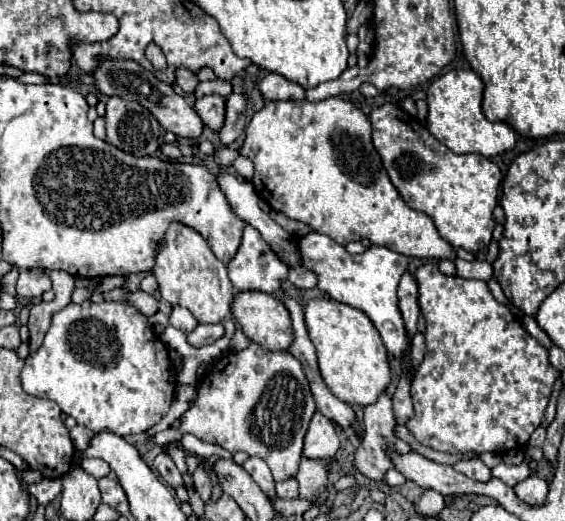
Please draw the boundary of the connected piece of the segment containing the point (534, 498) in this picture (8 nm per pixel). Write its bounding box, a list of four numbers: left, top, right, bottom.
[515,475,549,505]

